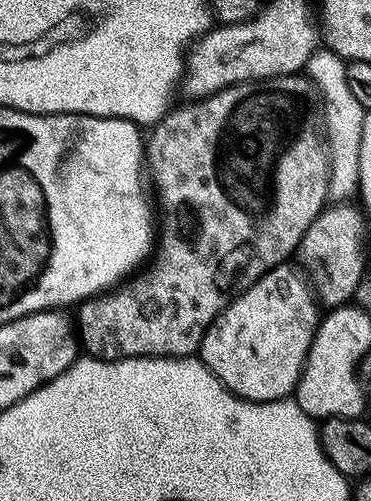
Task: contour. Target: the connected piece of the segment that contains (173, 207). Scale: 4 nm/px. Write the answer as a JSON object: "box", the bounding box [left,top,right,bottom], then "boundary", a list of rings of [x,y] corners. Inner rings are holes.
{"box":[78,73,328,359],"boundary":[[[297,73],[295,75],[280,75],[277,79],[261,79],[259,81],[253,81],[250,83],[235,83],[232,87],[227,87],[221,91],[216,91],[213,95],[206,95],[203,99],[198,99],[195,101],[188,101],[185,107],[173,106],[169,110],[168,114],[160,120],[159,123],[155,124],[151,128],[152,131],[147,132],[146,135],[146,171],[152,174],[152,183],[156,186],[156,191],[160,194],[160,203],[164,206],[164,211],[168,216],[164,219],[164,236],[159,236],[158,239],[158,250],[155,252],[156,264],[149,269],[145,275],[137,274],[135,278],[131,281],[133,283],[125,282],[123,285],[117,286],[115,289],[109,290],[107,293],[101,294],[99,297],[89,298],[87,301],[81,302],[79,304],[78,310],[80,310],[80,327],[78,323],[78,339],[84,347],[89,356],[94,359],[139,359],[141,357],[188,357],[193,354],[199,348],[200,338],[203,337],[204,332],[208,329],[208,324],[240,294],[241,291],[245,291],[246,288],[251,287],[257,279],[266,271],[271,271],[274,267],[279,267],[285,262],[284,259],[288,254],[295,252],[300,246],[300,238],[303,237],[308,232],[308,226],[312,224],[320,212],[325,210],[326,198],[328,197],[328,157],[326,156],[325,146],[322,144],[321,136],[318,134],[318,123],[314,118],[312,120],[312,101],[314,103],[314,90],[312,84],[303,74]]]}

